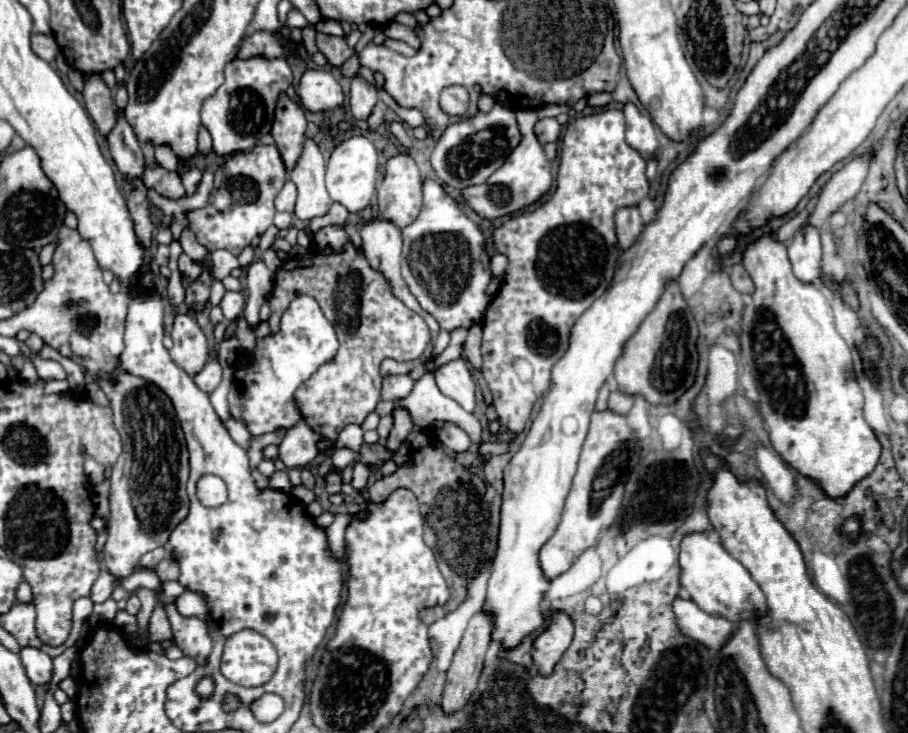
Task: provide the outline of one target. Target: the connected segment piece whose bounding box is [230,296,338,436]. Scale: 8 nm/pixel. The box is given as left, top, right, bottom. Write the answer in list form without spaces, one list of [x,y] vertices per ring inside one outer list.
[[[312,296],[294,298],[282,314],[280,330],[258,338],[252,360],[236,368],[230,392],[230,416],[242,422],[252,436],[294,426],[302,418],[294,392],[318,370],[318,366],[332,360],[336,350],[336,332],[324,318],[318,302]]]

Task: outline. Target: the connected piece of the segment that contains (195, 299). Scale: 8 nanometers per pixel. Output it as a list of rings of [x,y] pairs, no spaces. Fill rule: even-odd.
[[[202,272],[202,276],[194,284],[188,284],[186,280],[182,280],[182,282],[184,282],[184,288],[186,288],[186,304],[202,308],[208,302],[212,276],[208,272]]]

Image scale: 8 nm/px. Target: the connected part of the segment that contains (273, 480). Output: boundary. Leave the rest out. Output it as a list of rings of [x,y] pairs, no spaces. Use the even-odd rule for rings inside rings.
[[[276,470],[272,476],[270,476],[270,486],[274,490],[282,490],[282,492],[290,492],[290,480],[288,480],[288,474],[284,470]]]

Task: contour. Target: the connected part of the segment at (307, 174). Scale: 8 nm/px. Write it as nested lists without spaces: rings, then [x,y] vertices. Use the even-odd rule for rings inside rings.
[[[306,138],[302,154],[290,172],[290,180],[298,188],[298,202],[296,202],[296,216],[300,220],[310,220],[314,216],[326,214],[332,206],[332,198],[324,186],[326,174],[326,158],[318,144],[312,138]]]

